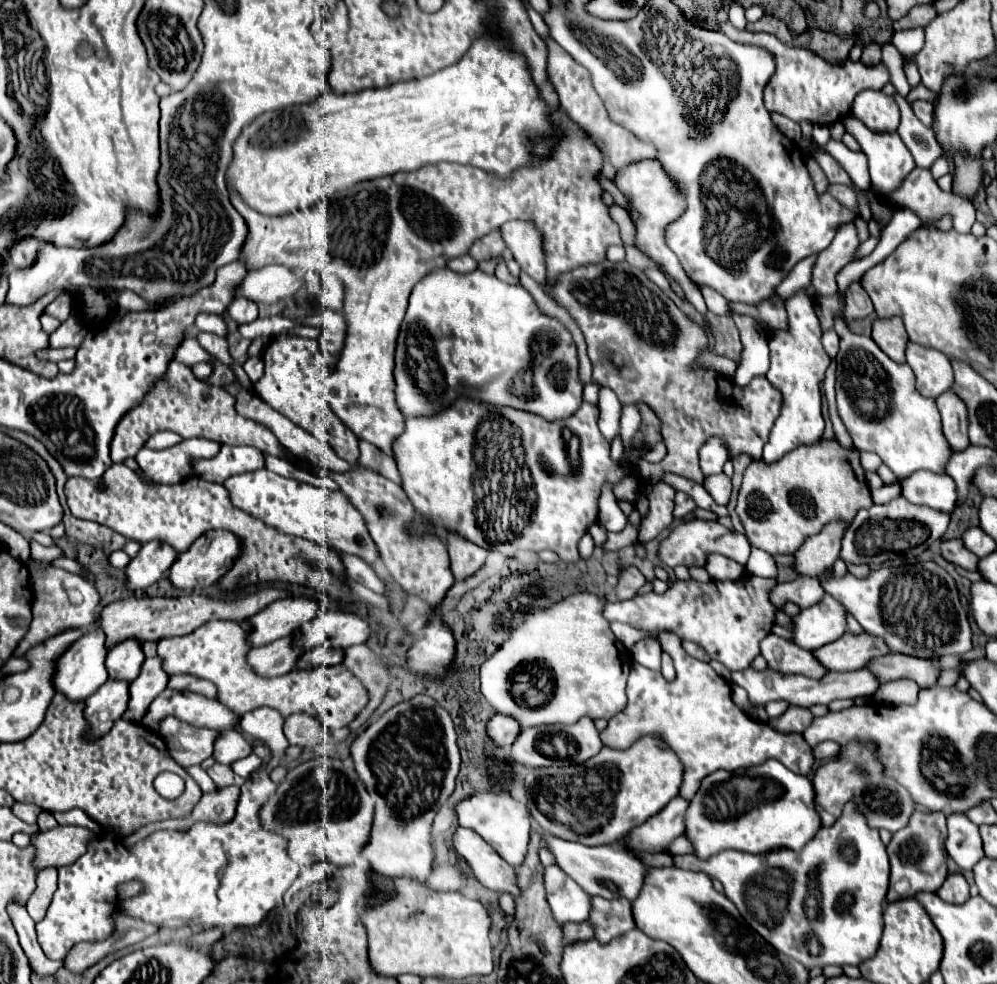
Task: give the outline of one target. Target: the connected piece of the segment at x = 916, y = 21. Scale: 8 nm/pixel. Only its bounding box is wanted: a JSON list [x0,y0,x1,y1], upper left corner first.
[895,4,935,30]

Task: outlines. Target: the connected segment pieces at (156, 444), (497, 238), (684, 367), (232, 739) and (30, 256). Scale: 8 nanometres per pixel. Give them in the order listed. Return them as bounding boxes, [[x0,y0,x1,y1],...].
[[147,430,181,450],[469,230,505,260],[543,260,781,484],[214,730,252,764],[9,238,41,270]]

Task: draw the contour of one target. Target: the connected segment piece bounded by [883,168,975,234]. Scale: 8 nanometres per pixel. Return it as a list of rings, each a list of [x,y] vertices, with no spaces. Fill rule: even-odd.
[[[915,168],[905,180],[903,180],[903,186],[899,186],[899,190],[895,190],[895,194],[891,194],[891,198],[883,198],[891,208],[909,208],[913,210],[915,214],[919,214],[921,222],[933,222],[933,220],[939,220],[941,216],[949,214],[953,218],[953,228],[961,234],[967,234],[971,232],[971,226],[975,224],[975,208],[971,202],[951,194],[951,192],[943,192],[935,178],[931,176],[929,170],[923,170],[923,168]]]

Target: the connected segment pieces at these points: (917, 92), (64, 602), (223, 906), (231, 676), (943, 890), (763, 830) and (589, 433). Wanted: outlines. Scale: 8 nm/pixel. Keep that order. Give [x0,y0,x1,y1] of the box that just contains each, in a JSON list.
[[907,84,937,104],[13,562,99,656],[35,760,299,960],[157,620,369,728],[937,874,969,904],[685,760,821,858],[515,402,629,562]]

